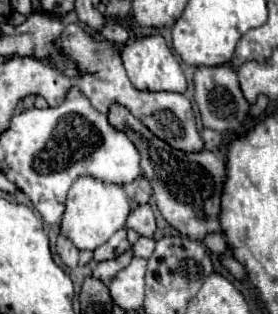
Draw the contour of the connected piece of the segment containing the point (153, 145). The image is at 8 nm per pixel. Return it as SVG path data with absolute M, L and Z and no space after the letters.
M118 103L110 105L108 121L116 131L126 133L126 137L136 145L140 153L140 169L152 185L158 211L176 231L194 241L204 241L204 237L210 233L222 233L220 197L226 181L226 163L220 153L176 151L166 141L158 139L150 129L142 125L140 119L130 115L130 111L126 111L126 107Z

